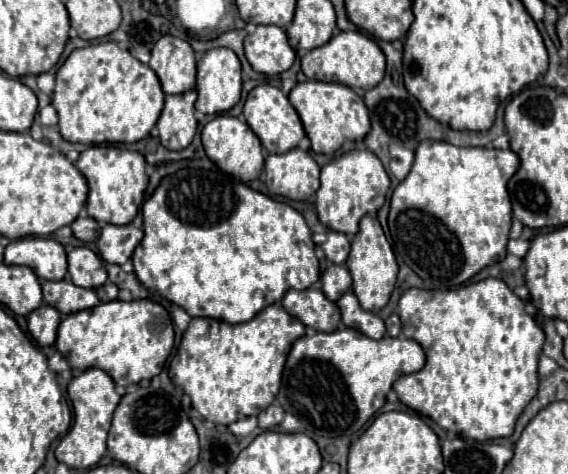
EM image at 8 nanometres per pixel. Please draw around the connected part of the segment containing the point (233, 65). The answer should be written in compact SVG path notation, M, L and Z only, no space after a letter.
M213 48L197 62L197 102L195 108L203 114L221 114L231 110L241 98L241 62L231 48Z

